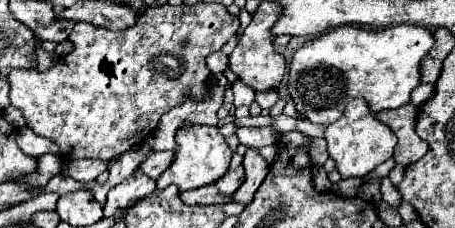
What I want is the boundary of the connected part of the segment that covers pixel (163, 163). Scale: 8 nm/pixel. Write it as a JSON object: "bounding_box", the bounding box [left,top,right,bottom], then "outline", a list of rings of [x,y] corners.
{"bounding_box":[141,151,175,179],"outline":[[[153,151],[143,163],[141,163],[141,171],[145,175],[149,175],[151,179],[157,179],[173,161],[175,151]]]}

